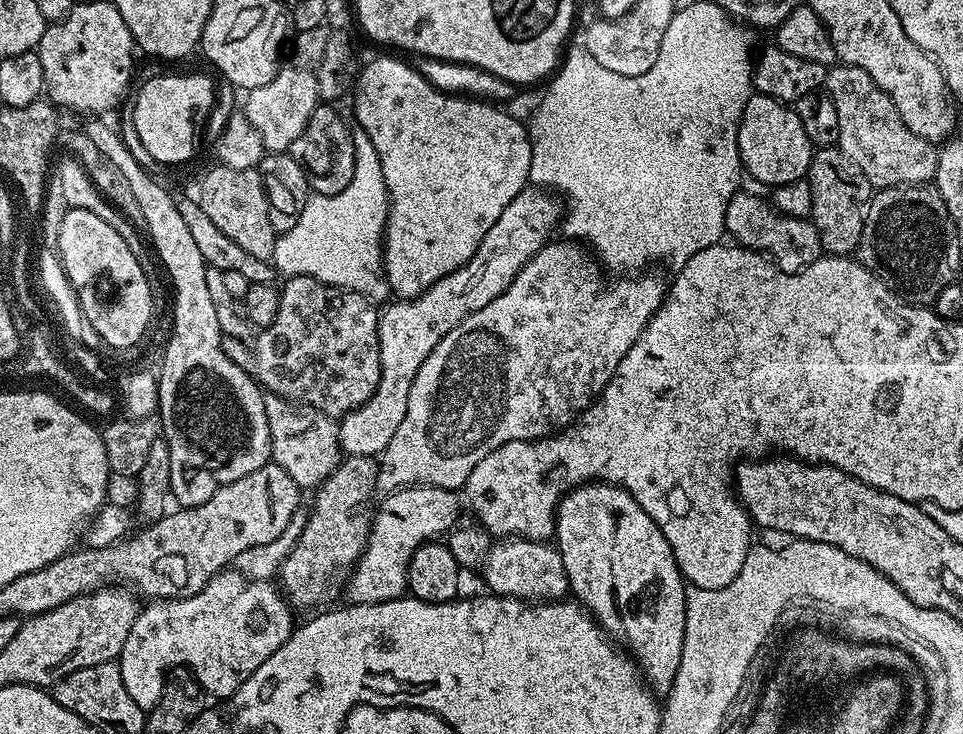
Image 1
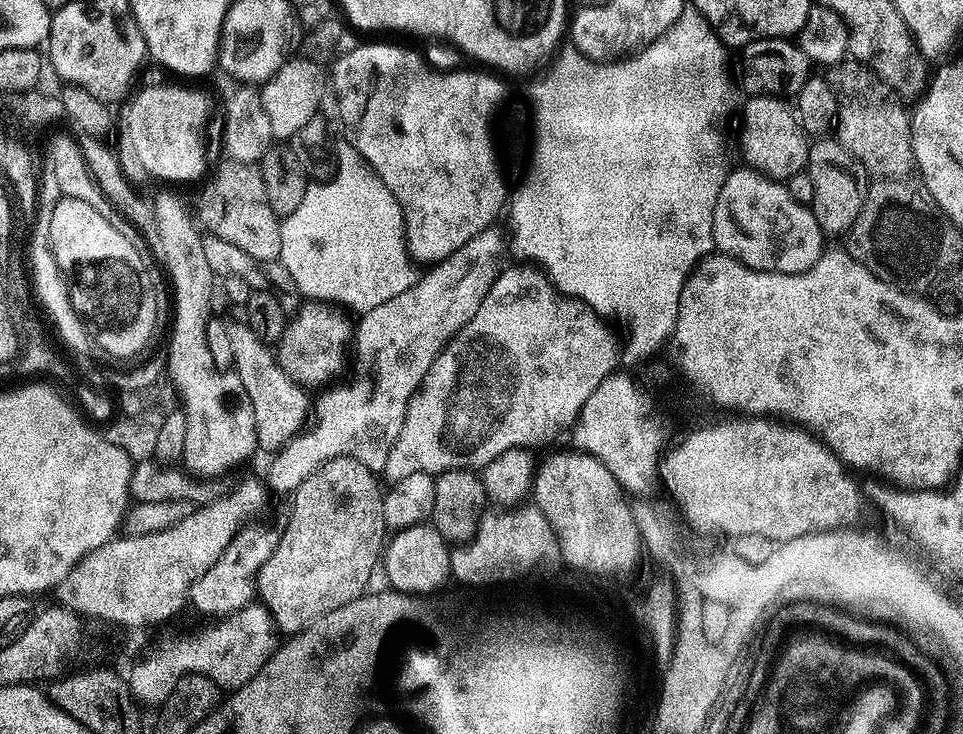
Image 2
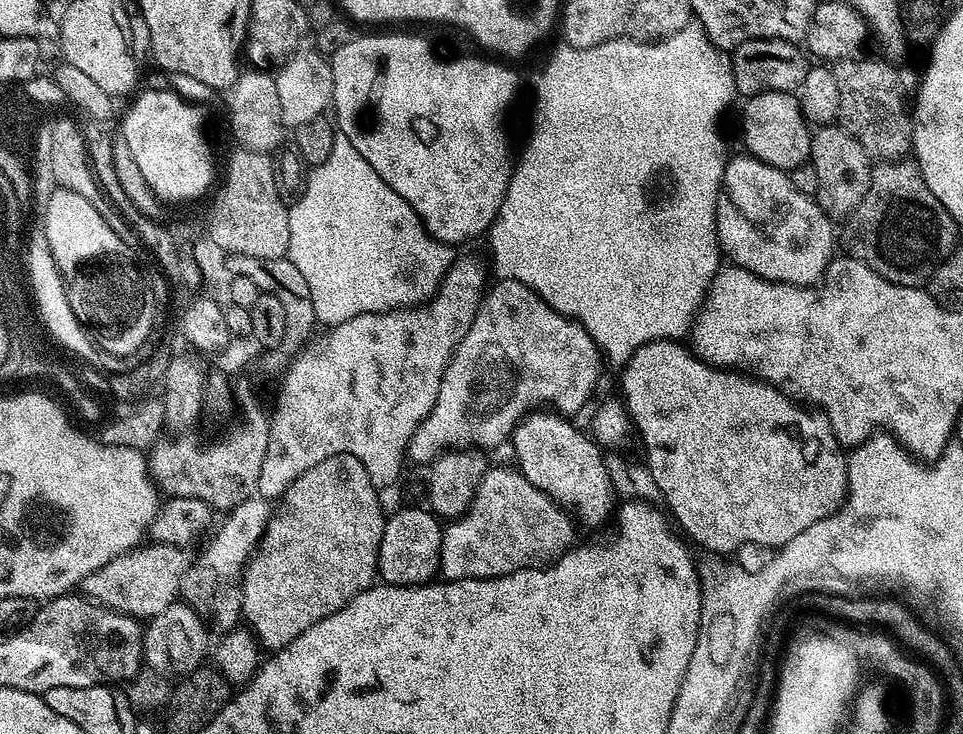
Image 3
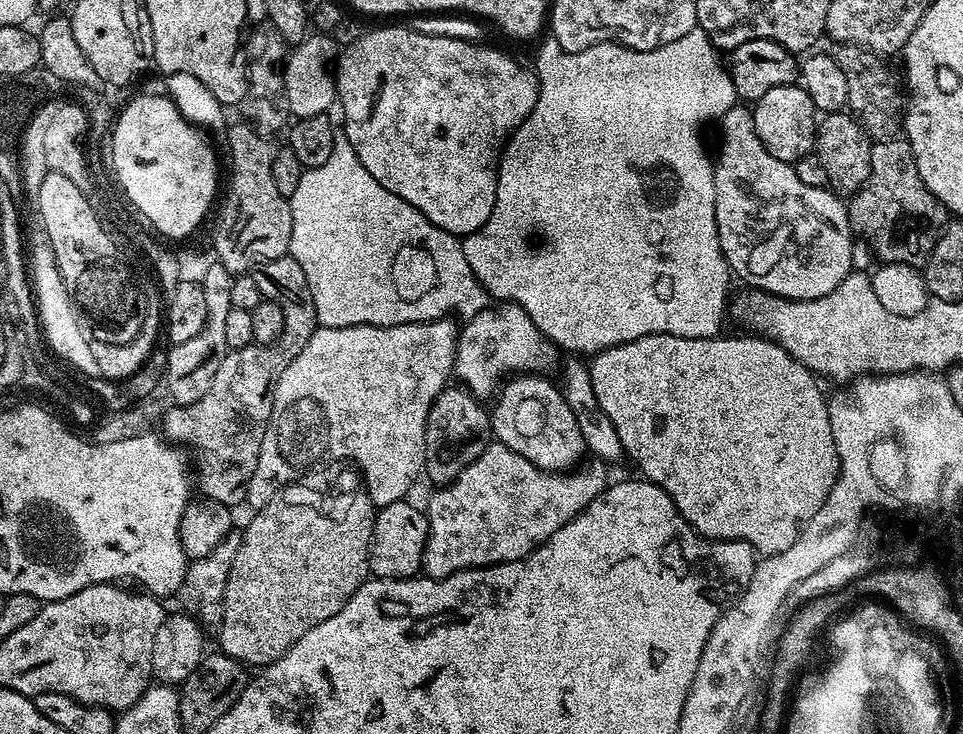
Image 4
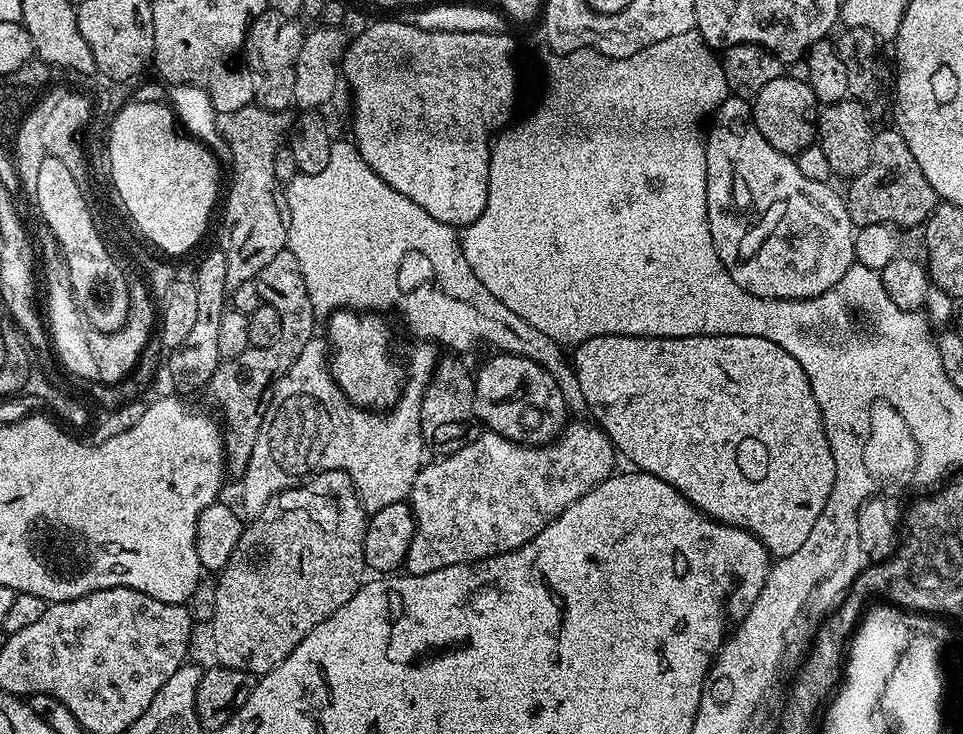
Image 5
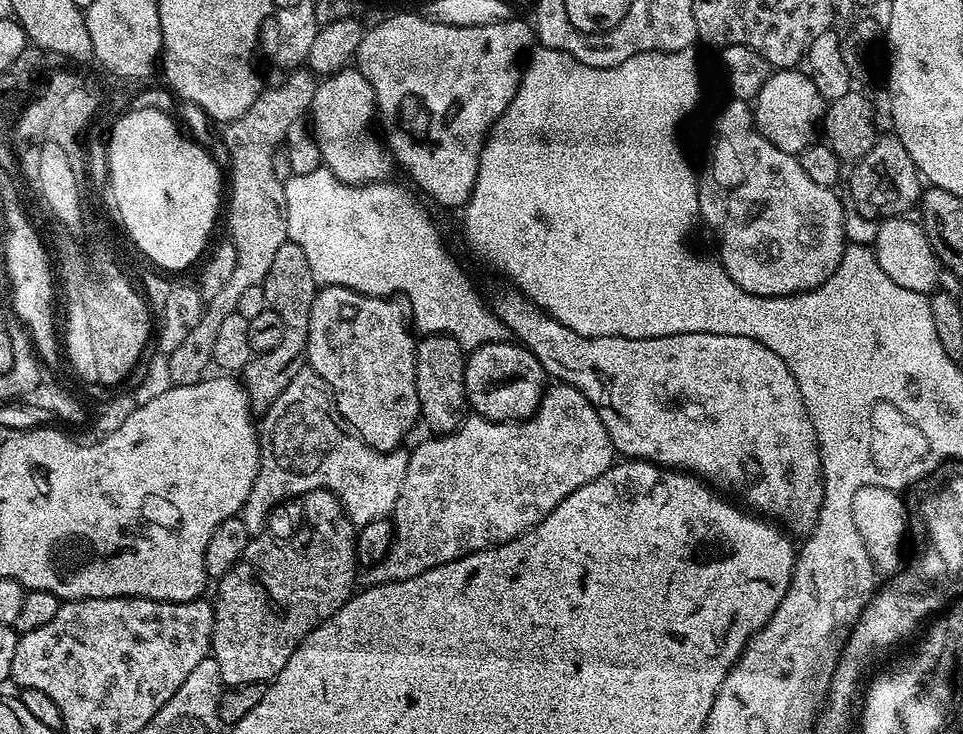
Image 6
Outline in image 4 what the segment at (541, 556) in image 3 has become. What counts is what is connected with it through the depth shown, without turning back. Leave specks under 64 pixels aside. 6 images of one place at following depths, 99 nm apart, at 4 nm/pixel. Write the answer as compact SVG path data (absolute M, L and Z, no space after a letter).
M489 443L476 460L466 465L449 484L437 487L429 498L426 505L428 540L425 542L423 575L429 580L441 580L467 568L490 568L494 564L524 559L600 496L610 483L608 468L605 461L592 458L575 470L547 472L505 444Z

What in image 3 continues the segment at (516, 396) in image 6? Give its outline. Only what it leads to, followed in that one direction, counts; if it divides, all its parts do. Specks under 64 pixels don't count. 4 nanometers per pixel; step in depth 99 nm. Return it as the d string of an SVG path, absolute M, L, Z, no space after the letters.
M533 410L512 431L511 444L512 452L516 455L515 467L524 475L526 482L538 486L538 490L545 492L581 525L584 523L588 528L603 529L609 523L614 512L612 479L604 465L605 453L601 445L587 431L581 430L571 419L565 418L555 410Z

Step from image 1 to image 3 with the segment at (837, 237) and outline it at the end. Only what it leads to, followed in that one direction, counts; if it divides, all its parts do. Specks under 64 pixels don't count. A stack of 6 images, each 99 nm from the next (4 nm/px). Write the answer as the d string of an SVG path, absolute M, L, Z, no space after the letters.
M839 123L825 124L812 132L812 155L810 163L818 174L818 190L815 201L833 222L843 221L862 202L872 181L873 161L868 151L847 127Z

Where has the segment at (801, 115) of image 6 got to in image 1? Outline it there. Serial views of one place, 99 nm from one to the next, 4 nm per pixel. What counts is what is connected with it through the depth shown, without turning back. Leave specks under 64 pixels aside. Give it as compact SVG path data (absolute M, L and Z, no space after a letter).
M753 94L746 102L738 130L738 150L743 171L760 184L789 184L807 177L814 145L806 138L795 107L783 100Z

